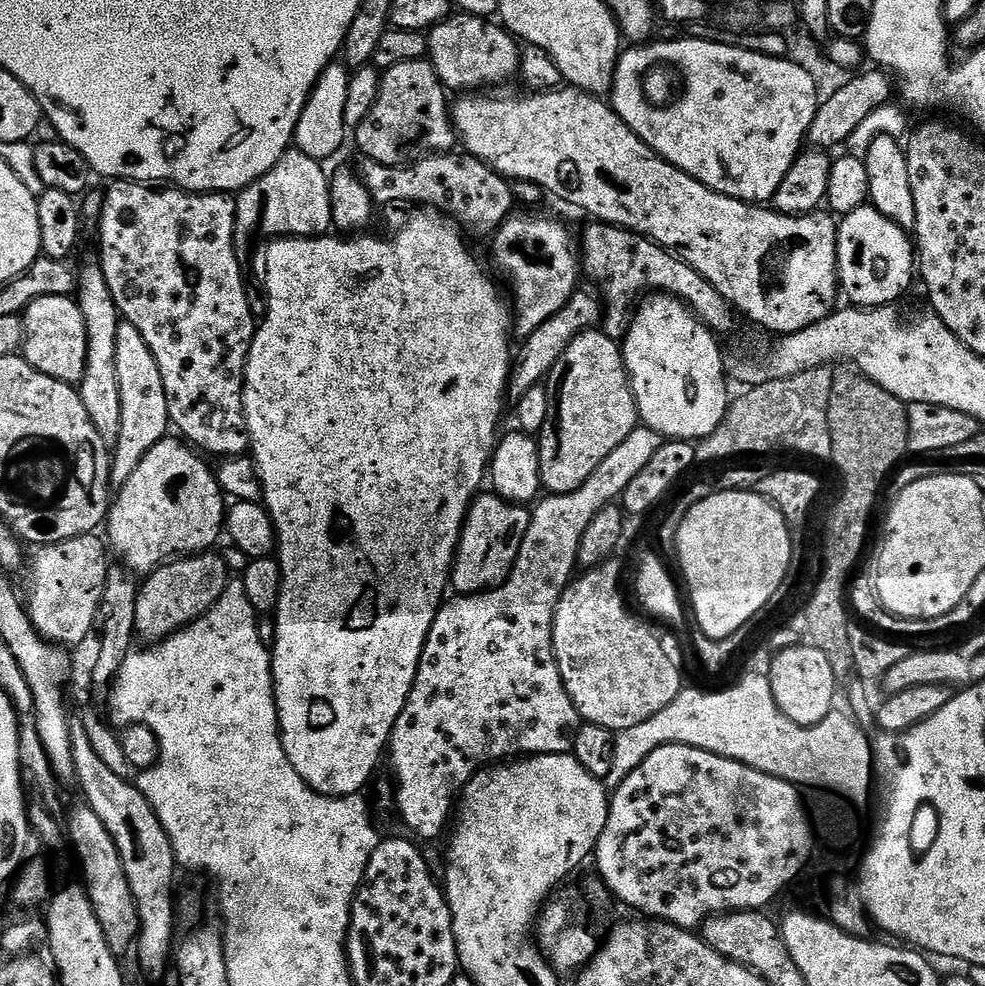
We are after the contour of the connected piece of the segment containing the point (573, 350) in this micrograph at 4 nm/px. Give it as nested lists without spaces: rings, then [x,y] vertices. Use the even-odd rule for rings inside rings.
[[[593,330],[578,334],[570,346],[558,358],[552,367],[552,373],[546,378],[548,390],[548,413],[542,430],[538,433],[540,445],[540,482],[543,491],[561,496],[567,492],[578,490],[598,470],[598,466],[623,442],[626,434],[630,434],[638,426],[636,399],[632,393],[632,383],[628,380],[628,371],[624,365],[624,353],[621,345],[612,340],[603,330]]]

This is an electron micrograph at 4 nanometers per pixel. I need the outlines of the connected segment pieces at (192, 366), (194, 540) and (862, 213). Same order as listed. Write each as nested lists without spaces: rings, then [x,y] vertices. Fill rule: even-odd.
[[[117,180],[107,185],[104,205],[100,208],[100,258],[98,265],[104,272],[106,286],[112,295],[119,315],[132,324],[142,334],[150,354],[158,362],[162,374],[162,386],[166,394],[168,419],[171,427],[176,428],[189,445],[195,446],[201,453],[209,452],[215,458],[243,456],[249,451],[248,427],[244,417],[244,367],[248,361],[248,351],[252,345],[252,335],[258,324],[252,321],[252,308],[248,305],[248,296],[244,293],[244,280],[240,277],[242,265],[236,261],[236,247],[232,244],[232,235],[236,229],[236,205],[224,194],[197,194],[175,186],[153,186],[131,180]]]
[[[165,438],[146,453],[138,470],[130,474],[125,484],[119,485],[117,494],[111,501],[106,517],[106,544],[121,565],[129,573],[147,574],[168,563],[173,558],[183,558],[189,554],[204,554],[219,536],[226,524],[226,497],[220,490],[213,471],[207,468],[201,457],[183,439]]]
[[[871,206],[847,213],[836,230],[836,275],[843,295],[845,292],[855,307],[886,308],[895,305],[896,299],[911,286],[912,276],[914,280],[914,244],[909,233]]]

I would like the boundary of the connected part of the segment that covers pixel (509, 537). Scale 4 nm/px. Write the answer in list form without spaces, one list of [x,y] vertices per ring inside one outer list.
[[[495,494],[477,495],[468,507],[464,529],[460,532],[460,545],[452,561],[450,584],[460,594],[487,592],[508,579],[512,565],[524,541],[530,512],[527,507],[510,504]]]

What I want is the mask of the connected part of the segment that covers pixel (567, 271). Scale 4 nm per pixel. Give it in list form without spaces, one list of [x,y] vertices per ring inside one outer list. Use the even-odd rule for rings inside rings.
[[[516,210],[512,215],[496,229],[492,240],[492,256],[496,259],[498,267],[504,271],[504,276],[508,279],[508,284],[512,287],[511,303],[514,305],[514,332],[520,338],[526,338],[546,322],[554,314],[570,302],[572,295],[578,291],[576,279],[581,279],[582,265],[578,257],[578,248],[574,243],[574,236],[568,233],[567,228],[562,224],[544,224],[540,216],[535,216],[532,210]]]

